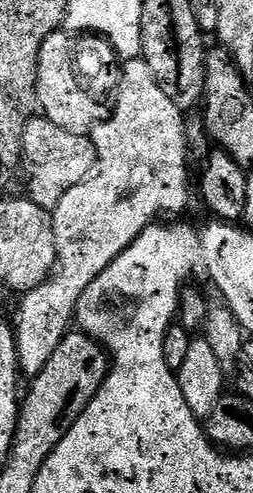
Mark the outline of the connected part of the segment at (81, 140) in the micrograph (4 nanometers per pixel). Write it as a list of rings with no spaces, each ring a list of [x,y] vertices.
[[[45,117],[31,118],[22,138],[22,158],[24,175],[30,178],[28,198],[48,212],[76,185],[83,183],[89,175],[93,175],[98,166],[98,154],[94,148],[94,140],[90,135],[68,133],[68,129],[60,129],[60,125],[52,125]]]

